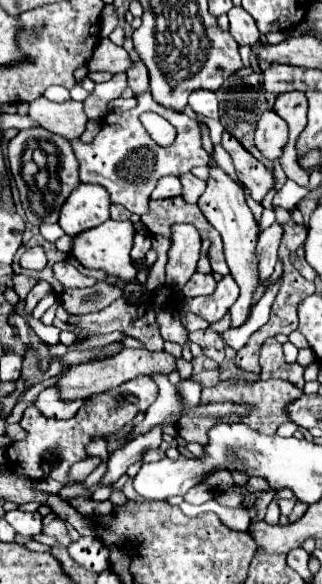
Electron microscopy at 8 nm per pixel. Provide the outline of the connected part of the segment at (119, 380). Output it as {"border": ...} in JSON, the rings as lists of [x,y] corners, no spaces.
{"border":[[[122,349],[120,353],[116,353],[110,359],[104,361],[86,361],[80,365],[72,365],[70,371],[58,381],[60,393],[66,401],[70,399],[78,399],[78,397],[92,397],[96,393],[106,393],[112,391],[116,387],[120,387],[126,381],[132,381],[140,375],[170,375],[172,371],[178,371],[176,367],[176,359],[172,355],[168,355],[166,351],[146,351],[146,349]]]}

